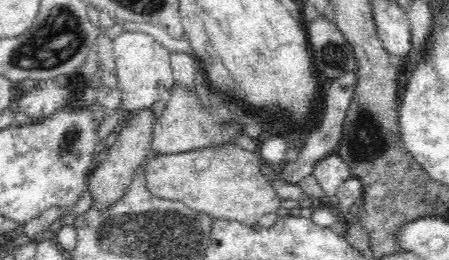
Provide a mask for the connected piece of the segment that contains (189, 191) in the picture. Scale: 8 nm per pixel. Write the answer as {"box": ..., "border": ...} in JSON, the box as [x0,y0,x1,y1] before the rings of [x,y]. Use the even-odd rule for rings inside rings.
{"box":[143,142,281,225],"border":[[[235,142],[215,147],[203,146],[187,153],[152,156],[143,166],[147,188],[160,198],[181,201],[187,207],[212,218],[255,225],[267,213],[281,207],[281,198],[261,173],[263,162],[257,152],[243,150]]]}

